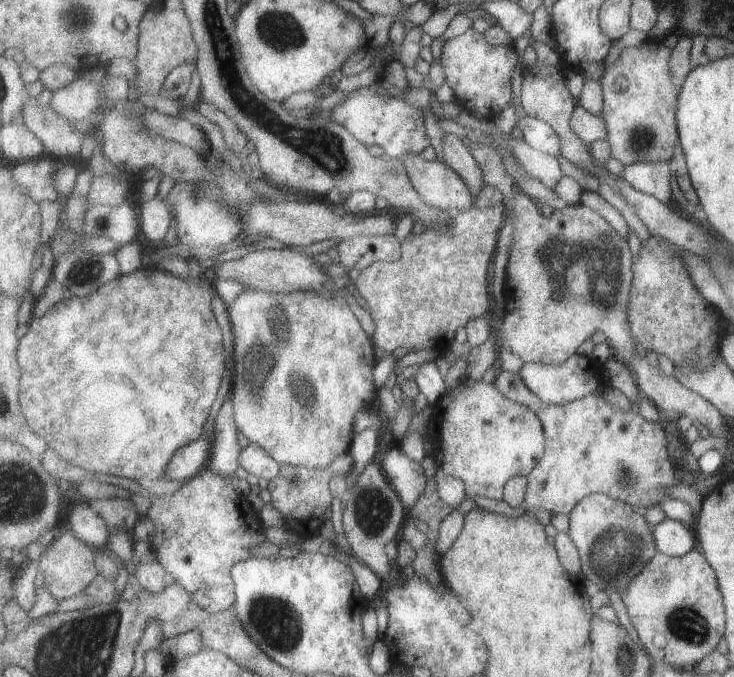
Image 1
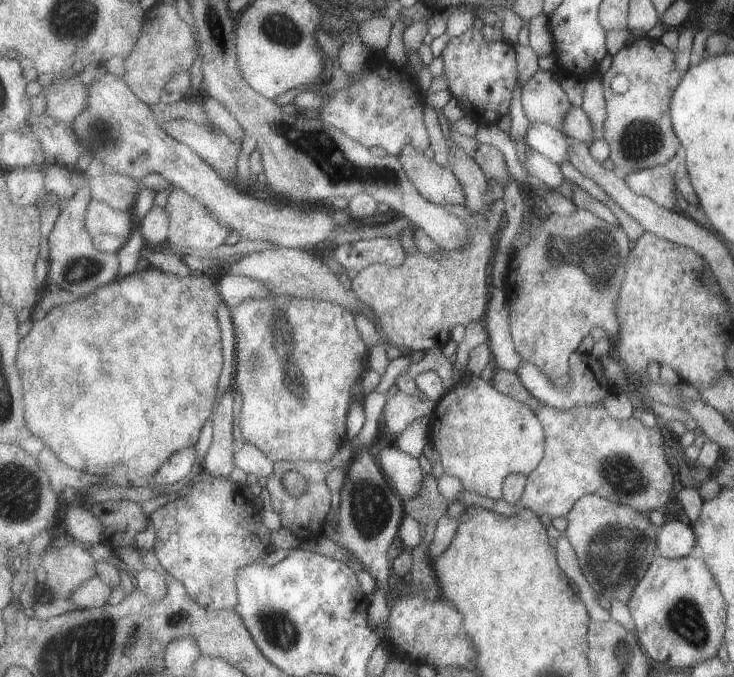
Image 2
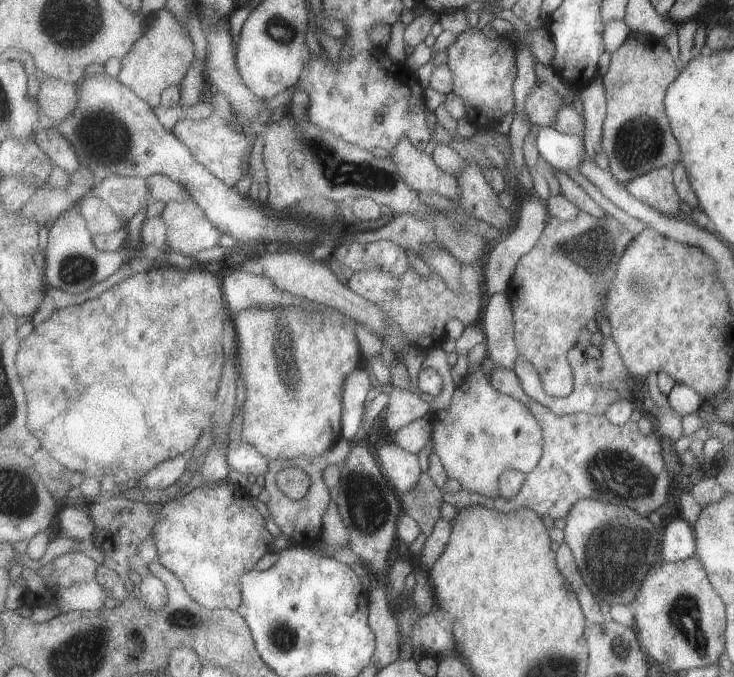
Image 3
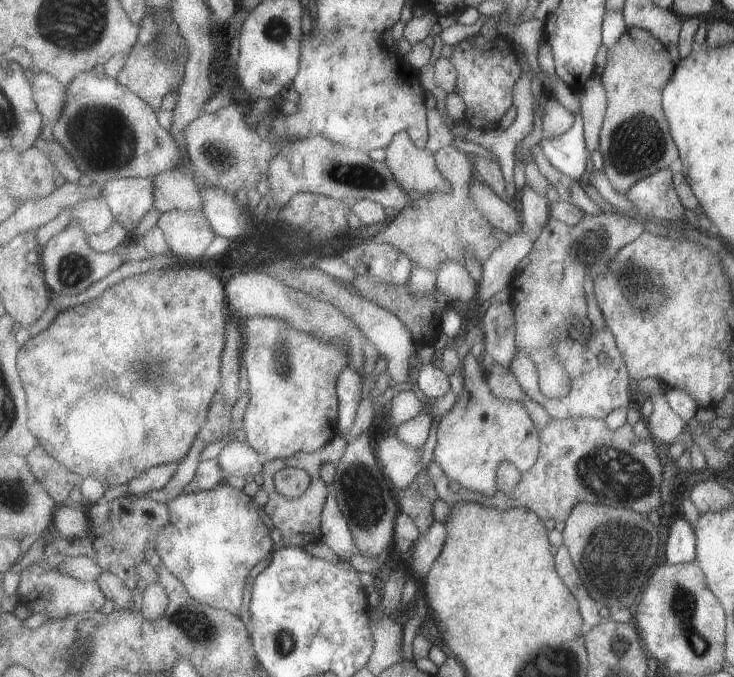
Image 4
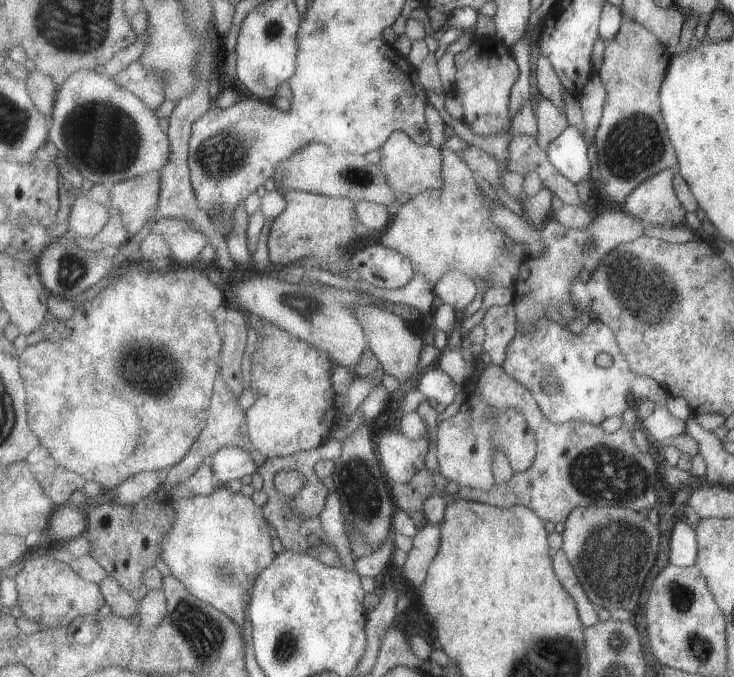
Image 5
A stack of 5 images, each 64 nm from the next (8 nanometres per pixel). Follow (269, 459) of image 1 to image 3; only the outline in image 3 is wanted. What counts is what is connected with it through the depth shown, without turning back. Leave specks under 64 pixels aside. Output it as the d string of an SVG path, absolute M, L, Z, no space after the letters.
M241 440L239 444L231 444L227 452L227 462L235 472L241 474L255 474L255 476L267 476L271 460L263 456L253 444Z

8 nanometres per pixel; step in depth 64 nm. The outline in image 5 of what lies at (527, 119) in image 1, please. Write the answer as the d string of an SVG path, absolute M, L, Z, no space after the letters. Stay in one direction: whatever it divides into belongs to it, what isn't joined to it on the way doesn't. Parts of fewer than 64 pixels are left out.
M567 126L555 140L545 148L549 164L575 186L587 178L595 178L587 160L587 140L575 126Z

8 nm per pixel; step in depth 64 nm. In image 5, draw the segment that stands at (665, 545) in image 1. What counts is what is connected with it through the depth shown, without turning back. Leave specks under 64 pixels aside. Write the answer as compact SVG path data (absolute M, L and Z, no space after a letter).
M675 522L669 540L669 564L679 568L697 566L697 536L689 522Z

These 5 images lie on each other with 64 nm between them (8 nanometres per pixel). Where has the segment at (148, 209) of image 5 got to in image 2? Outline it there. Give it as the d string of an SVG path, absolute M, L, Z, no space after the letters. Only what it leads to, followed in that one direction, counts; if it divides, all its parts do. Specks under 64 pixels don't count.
M105 172L101 178L91 180L93 200L107 202L115 210L123 210L123 212L127 210L135 212L141 186L143 184L139 180L133 180L117 172Z

